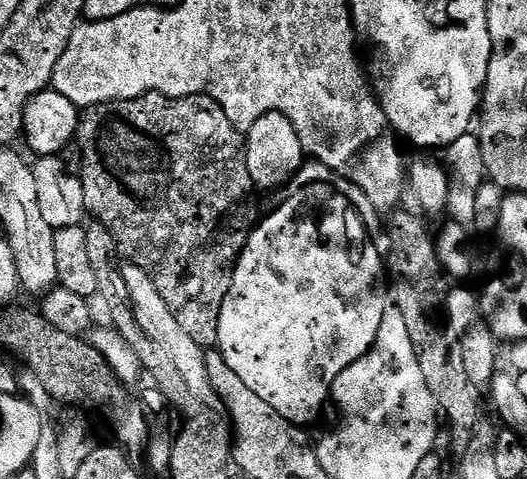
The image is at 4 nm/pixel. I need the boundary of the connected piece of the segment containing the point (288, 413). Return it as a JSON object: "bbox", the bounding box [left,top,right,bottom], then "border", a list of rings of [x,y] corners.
{"bbox":[216,182,386,428],"border":[[[316,182],[313,186],[304,186],[297,194],[292,194],[269,218],[261,217],[258,225],[253,229],[248,243],[236,262],[236,270],[232,274],[230,292],[226,292],[226,300],[222,304],[222,312],[218,316],[218,340],[216,346],[226,364],[250,388],[251,392],[258,394],[258,400],[266,400],[278,416],[290,420],[295,426],[304,428],[324,410],[324,405],[330,402],[330,382],[324,379],[324,370],[339,372],[354,364],[374,344],[378,336],[378,328],[382,328],[382,312],[386,305],[386,298],[380,295],[380,281],[385,281],[385,259],[374,248],[368,238],[366,228],[358,216],[358,212],[346,200],[346,196],[338,193],[335,185]]]}

